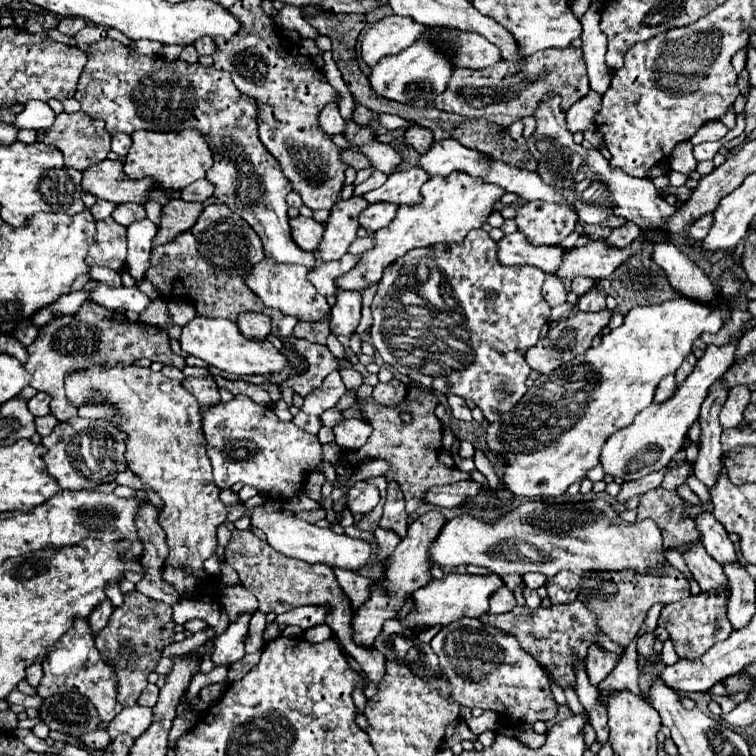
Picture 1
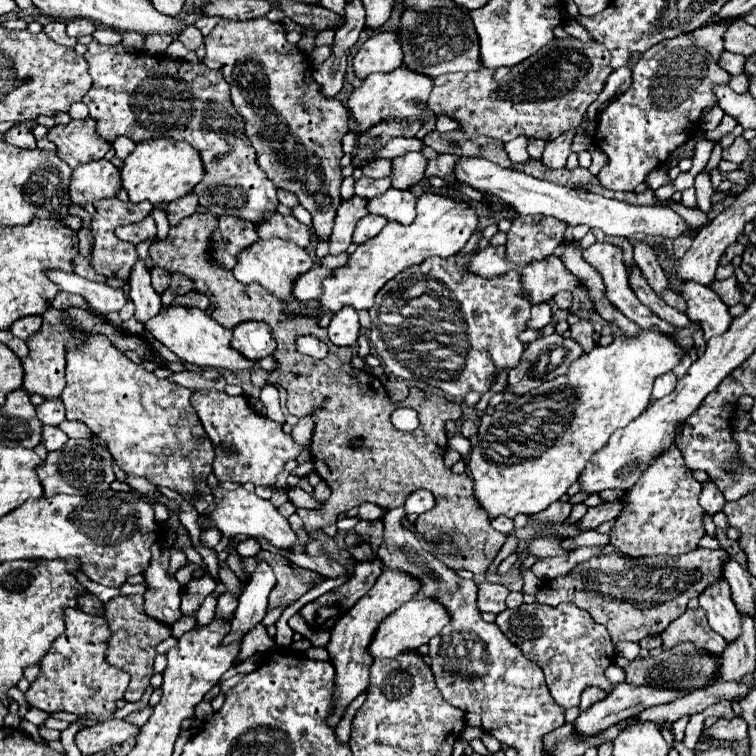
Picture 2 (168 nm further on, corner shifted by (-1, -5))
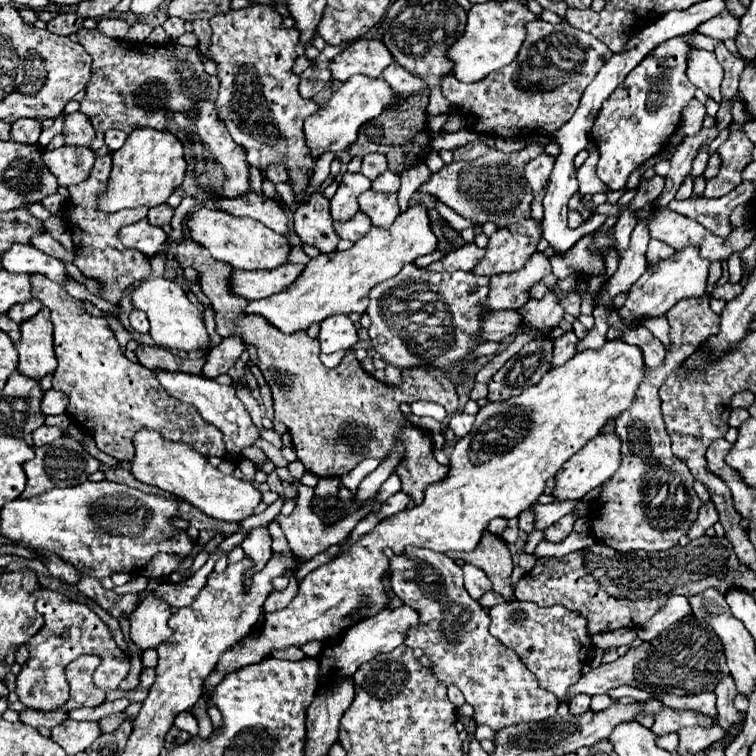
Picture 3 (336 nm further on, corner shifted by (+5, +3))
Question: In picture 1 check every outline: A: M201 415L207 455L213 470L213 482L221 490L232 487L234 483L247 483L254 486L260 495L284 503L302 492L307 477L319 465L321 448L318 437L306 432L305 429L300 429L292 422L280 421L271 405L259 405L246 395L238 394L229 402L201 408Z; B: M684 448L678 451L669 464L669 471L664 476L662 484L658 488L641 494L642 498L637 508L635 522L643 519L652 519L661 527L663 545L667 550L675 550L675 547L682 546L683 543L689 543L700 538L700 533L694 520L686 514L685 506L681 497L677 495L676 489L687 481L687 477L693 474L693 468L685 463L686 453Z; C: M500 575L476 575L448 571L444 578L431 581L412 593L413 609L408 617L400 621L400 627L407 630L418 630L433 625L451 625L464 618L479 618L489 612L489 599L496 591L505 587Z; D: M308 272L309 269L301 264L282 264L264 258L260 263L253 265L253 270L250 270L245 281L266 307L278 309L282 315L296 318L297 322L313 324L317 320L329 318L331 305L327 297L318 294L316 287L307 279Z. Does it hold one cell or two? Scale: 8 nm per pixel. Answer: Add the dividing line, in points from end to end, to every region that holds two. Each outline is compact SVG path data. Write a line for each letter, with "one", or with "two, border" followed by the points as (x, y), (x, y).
A: one
B: one
C: one
D: one

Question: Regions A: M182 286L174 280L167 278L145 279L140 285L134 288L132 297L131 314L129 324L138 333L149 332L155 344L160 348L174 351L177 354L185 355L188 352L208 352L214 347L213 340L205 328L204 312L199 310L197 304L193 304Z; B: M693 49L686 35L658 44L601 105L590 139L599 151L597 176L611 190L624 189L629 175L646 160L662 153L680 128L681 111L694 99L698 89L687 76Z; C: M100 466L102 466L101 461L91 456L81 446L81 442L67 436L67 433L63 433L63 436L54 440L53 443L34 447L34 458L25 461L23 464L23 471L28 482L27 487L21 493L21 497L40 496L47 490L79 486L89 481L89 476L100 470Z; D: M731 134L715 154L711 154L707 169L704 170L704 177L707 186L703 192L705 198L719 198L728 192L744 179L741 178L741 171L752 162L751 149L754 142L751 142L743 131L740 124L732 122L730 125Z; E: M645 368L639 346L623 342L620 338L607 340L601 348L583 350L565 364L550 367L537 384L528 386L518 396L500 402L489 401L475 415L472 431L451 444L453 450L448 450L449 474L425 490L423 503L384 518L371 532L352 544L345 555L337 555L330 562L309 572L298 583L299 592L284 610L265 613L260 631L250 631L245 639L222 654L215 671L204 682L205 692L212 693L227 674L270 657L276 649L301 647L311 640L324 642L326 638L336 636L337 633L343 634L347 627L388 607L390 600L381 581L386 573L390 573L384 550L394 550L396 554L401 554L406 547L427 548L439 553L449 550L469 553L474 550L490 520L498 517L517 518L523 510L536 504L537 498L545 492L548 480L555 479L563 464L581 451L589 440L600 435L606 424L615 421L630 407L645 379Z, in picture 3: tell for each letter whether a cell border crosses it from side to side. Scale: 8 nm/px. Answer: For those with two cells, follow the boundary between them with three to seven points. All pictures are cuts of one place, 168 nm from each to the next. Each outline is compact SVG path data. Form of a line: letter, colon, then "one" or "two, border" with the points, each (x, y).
A: two, border (133, 308), (141, 309), (145, 313), (149, 322), (149, 331)
B: one
C: one
D: two, border (717, 152), (721, 161), (719, 171), (713, 177), (706, 180)
E: one

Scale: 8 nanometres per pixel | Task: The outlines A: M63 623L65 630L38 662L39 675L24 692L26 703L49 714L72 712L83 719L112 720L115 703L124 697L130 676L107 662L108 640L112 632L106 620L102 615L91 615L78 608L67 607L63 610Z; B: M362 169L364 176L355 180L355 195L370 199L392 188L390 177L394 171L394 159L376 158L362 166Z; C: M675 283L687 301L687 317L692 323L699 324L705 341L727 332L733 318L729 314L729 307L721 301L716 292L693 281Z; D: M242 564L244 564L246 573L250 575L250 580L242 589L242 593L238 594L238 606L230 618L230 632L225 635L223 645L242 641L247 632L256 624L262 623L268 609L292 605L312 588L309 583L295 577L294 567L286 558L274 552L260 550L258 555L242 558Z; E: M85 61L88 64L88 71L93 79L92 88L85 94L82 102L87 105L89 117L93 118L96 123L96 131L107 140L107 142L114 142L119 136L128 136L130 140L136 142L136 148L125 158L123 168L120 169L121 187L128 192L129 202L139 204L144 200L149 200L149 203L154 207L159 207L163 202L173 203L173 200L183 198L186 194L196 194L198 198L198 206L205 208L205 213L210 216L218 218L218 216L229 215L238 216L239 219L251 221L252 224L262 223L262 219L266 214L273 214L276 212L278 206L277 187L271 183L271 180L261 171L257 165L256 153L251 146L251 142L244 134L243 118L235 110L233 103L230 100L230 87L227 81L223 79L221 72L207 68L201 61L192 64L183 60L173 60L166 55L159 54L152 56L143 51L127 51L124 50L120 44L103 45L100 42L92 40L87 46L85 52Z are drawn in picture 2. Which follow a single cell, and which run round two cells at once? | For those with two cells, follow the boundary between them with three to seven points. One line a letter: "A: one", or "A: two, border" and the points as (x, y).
A: one
B: two, border (364, 176), (367, 175), (375, 178), (390, 176)
C: one
D: two, border (250, 574), (262, 560), (271, 568), (275, 576), (275, 585), (269, 592), (268, 608)
E: two, border (136, 142), (156, 137), (186, 141), (198, 153), (203, 170), (192, 192)

